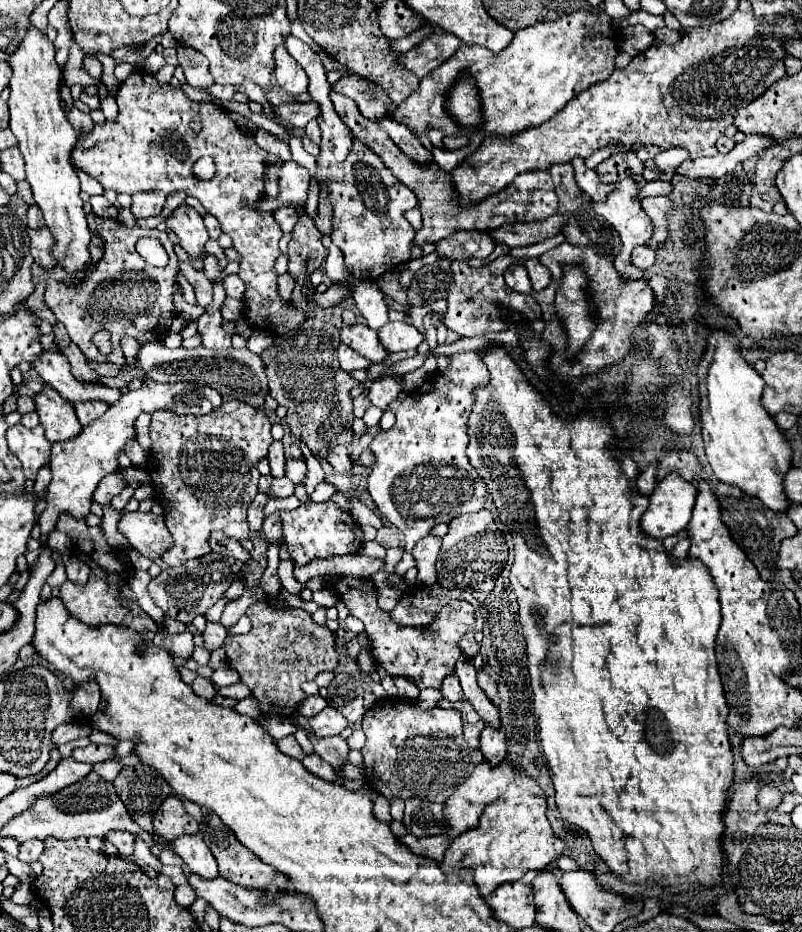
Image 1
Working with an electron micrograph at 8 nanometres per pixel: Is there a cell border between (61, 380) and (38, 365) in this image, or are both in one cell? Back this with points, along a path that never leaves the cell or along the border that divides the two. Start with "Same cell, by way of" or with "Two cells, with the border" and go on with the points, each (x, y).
Same cell, by way of (50, 372)

